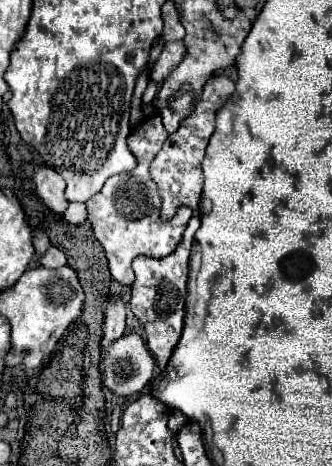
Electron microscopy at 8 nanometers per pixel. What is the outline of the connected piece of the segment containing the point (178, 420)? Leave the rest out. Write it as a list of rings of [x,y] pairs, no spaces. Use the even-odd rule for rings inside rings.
[[[173,410],[171,412],[171,416],[169,416],[169,430],[173,432],[173,434],[177,434],[181,428],[183,428],[183,424],[187,424],[187,416],[183,414],[183,412],[179,412],[179,410]]]

